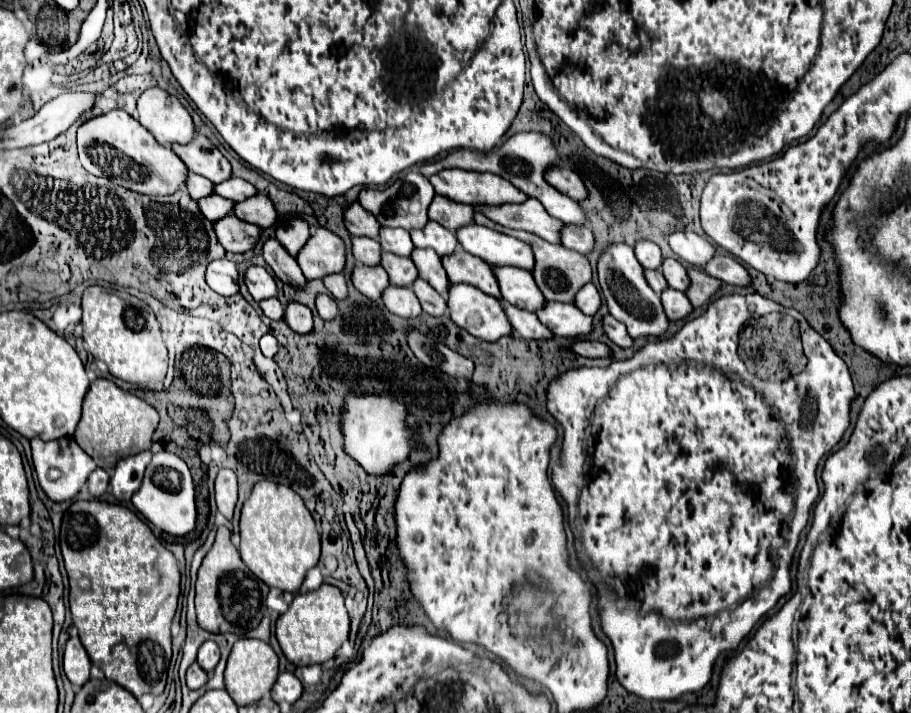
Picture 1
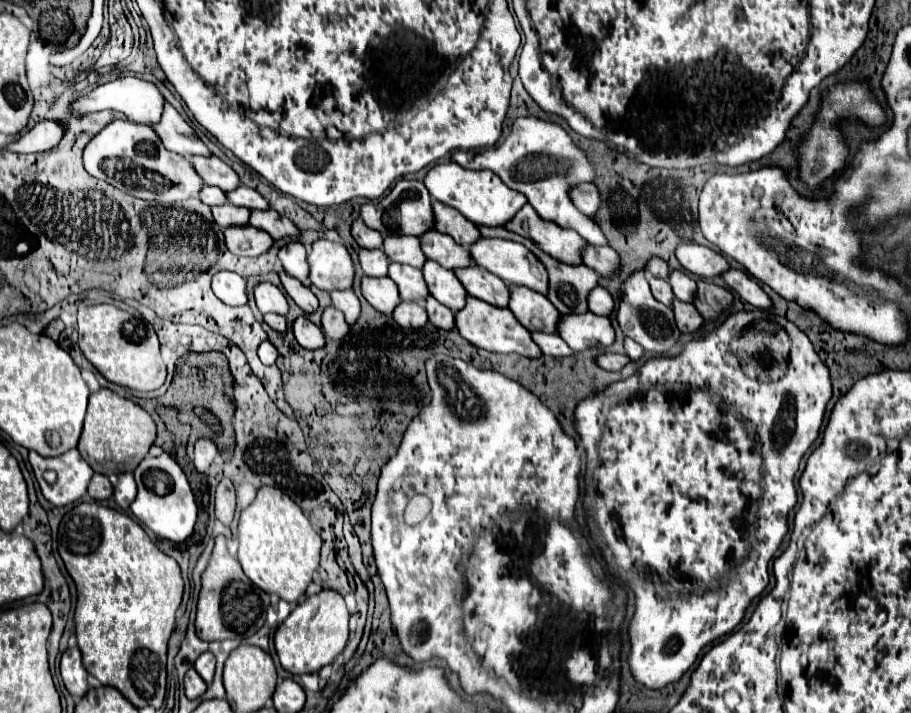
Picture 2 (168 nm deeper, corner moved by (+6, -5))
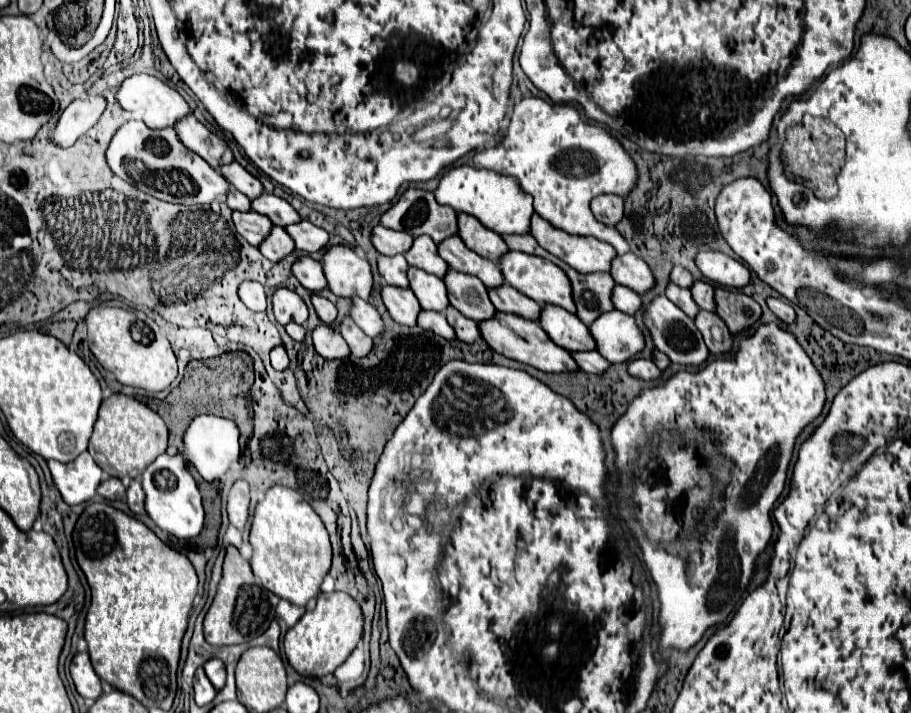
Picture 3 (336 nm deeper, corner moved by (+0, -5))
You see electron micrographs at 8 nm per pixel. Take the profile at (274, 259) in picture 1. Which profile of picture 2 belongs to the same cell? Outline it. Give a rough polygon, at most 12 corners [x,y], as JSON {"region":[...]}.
{"region":[[284,269],[276,273],[286,293],[306,313],[318,309],[318,299],[308,287]]}

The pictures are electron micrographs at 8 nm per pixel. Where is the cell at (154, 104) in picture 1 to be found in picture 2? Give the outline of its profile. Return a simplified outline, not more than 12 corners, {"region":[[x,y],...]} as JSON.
{"region":[[170,103],[150,127],[164,147],[184,157],[210,155]]}

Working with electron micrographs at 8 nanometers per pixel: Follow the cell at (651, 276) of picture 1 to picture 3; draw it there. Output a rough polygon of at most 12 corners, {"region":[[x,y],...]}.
{"region":[[674,283],[668,285],[666,297],[688,317],[700,311],[690,289]]}

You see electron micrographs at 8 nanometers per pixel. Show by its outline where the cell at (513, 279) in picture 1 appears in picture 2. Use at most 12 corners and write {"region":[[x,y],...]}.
{"region":[[512,285],[508,309],[528,331],[556,333],[560,313]]}

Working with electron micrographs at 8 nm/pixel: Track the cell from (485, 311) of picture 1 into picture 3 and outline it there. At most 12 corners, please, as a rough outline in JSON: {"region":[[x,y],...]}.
{"region":[[496,313],[484,341],[544,373],[578,371],[536,321]]}

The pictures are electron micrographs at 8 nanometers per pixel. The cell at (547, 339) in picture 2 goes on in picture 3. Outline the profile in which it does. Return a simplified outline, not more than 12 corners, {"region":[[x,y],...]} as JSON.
{"region":[[596,351],[572,353],[584,373],[600,375],[610,361]]}

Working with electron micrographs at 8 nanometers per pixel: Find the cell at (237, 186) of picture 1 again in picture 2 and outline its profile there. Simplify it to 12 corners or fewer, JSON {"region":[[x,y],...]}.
{"region":[[242,187],[226,193],[228,203],[248,209],[266,209],[258,191]]}

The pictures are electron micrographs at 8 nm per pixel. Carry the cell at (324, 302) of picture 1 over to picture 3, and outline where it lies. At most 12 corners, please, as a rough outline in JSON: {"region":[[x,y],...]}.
{"region":[[346,317],[340,333],[352,355],[366,357],[374,347],[372,337]]}

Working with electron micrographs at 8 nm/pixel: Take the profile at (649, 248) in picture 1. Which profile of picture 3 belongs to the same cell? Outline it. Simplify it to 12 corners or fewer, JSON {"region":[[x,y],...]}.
{"region":[[684,267],[672,269],[672,283],[690,289],[694,277]]}

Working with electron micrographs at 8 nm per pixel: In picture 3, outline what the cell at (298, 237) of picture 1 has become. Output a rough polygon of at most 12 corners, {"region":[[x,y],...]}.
{"region":[[308,255],[294,263],[292,273],[306,289],[320,293],[328,281],[322,265]]}

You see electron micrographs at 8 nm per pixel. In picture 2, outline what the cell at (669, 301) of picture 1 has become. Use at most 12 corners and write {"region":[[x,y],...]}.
{"region":[[674,299],[678,329],[696,331],[704,321],[692,303]]}

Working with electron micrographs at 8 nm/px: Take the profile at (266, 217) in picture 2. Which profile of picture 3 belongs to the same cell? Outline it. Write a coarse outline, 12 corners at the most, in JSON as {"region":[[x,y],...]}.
{"region":[[310,221],[288,225],[296,249],[306,255],[328,247],[330,233]]}

